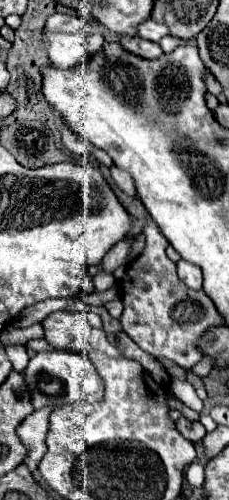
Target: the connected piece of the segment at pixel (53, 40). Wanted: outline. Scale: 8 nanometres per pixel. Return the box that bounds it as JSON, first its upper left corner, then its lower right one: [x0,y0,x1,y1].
[46,25,104,69]

